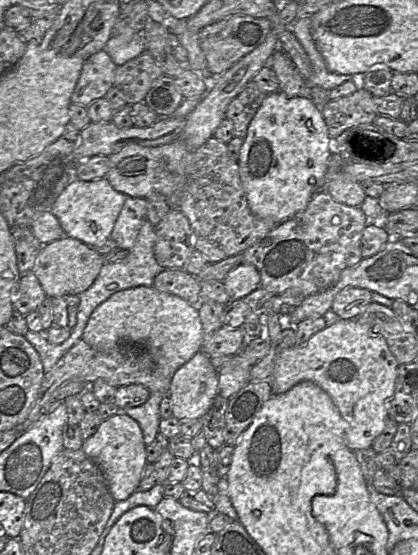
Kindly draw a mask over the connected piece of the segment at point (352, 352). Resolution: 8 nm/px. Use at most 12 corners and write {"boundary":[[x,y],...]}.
{"boundary":[[339,320],[282,350],[276,395],[318,385],[347,446],[385,428],[398,365],[385,339]]}

